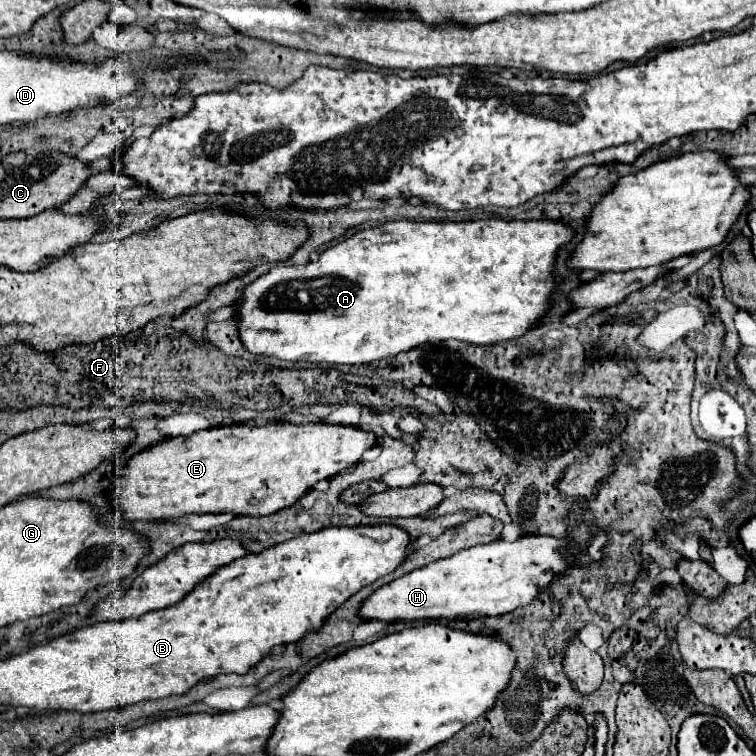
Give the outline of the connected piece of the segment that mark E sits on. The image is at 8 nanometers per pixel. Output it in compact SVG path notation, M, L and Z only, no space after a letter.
M273 422L265 426L231 424L195 432L191 436L165 438L163 442L135 454L115 482L115 504L125 520L169 520L185 514L221 514L265 516L293 506L307 494L313 484L355 466L363 452L373 448L377 438L359 426L327 424L327 422Z

